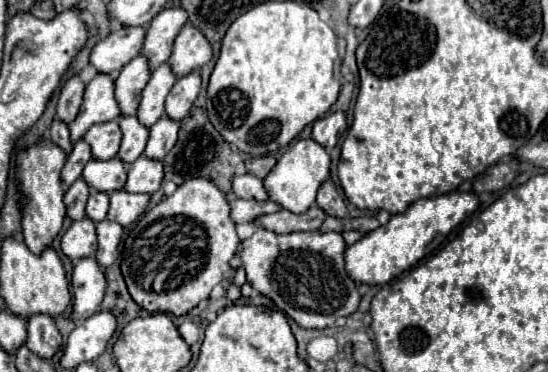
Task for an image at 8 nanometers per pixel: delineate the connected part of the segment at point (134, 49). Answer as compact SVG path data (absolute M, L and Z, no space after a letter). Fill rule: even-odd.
M120 28L100 40L90 52L90 64L100 74L118 74L142 50L144 28Z

